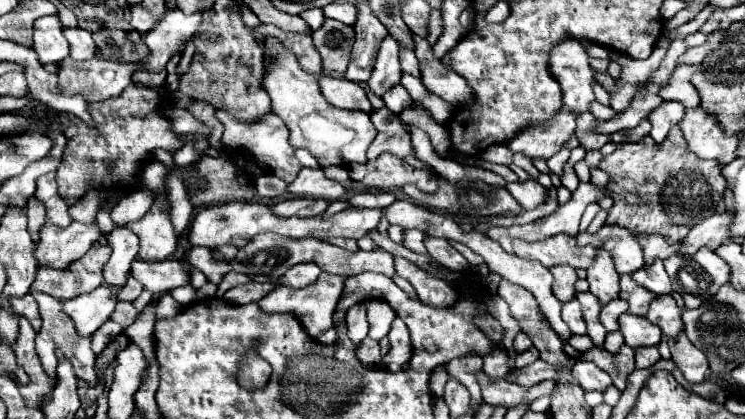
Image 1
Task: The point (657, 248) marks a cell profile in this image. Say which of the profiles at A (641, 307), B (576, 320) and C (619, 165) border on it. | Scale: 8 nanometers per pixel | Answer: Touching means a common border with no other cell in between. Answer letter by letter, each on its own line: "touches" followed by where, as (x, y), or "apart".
A: apart
B: apart
C: touches (660, 235)

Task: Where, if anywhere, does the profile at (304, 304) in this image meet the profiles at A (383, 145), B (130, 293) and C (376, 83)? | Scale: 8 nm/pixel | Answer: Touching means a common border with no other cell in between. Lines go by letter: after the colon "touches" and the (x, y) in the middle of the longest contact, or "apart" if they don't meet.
A: apart
B: apart
C: apart

